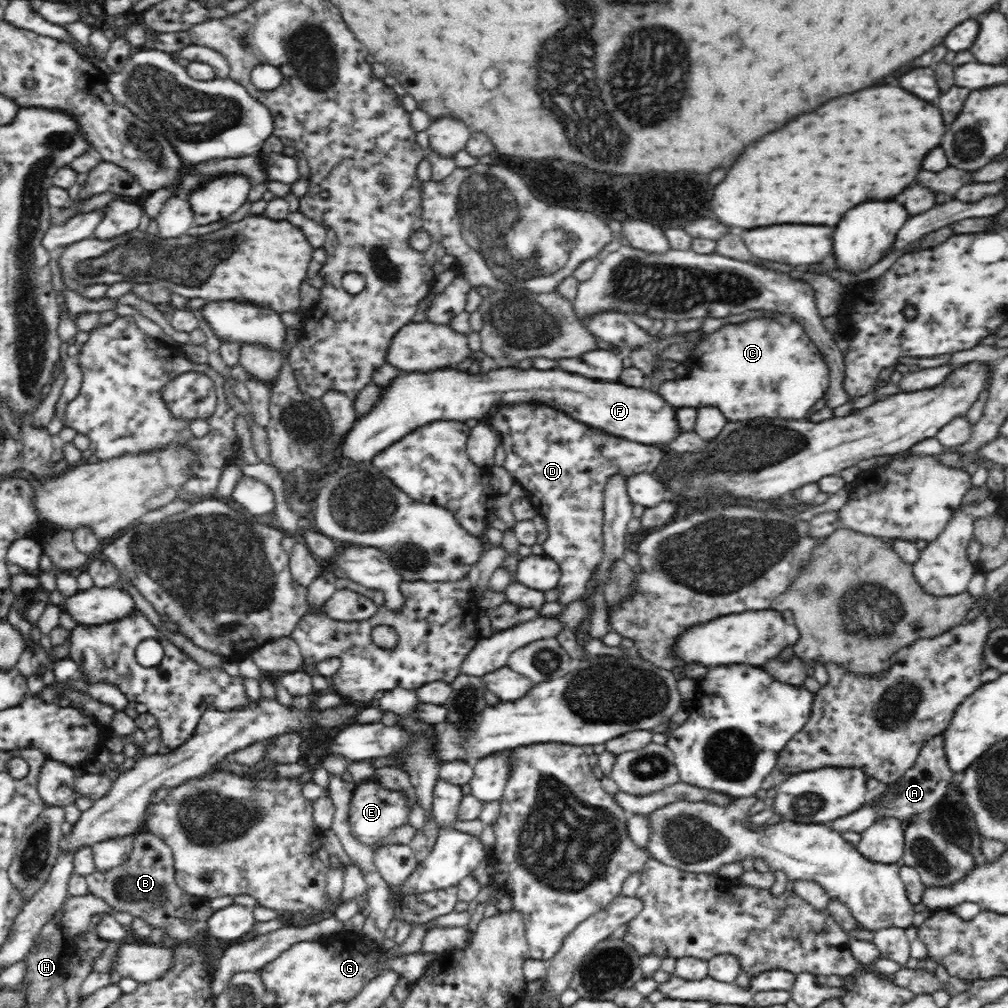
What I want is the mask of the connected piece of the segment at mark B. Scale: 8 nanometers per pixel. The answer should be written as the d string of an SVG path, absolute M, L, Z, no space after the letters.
M138 833L135 836L133 853L120 866L109 871L94 871L85 876L87 887L93 895L99 895L112 906L114 912L129 912L134 917L140 917L150 923L152 928L166 929L166 938L169 942L189 942L199 934L205 932L207 918L214 910L210 908L208 897L192 897L186 894L176 882L173 868L173 850L160 838L148 833Z

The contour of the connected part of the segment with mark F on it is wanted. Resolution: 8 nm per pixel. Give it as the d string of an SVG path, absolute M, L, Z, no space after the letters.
M444 368L444 370L434 370L434 372L408 371L396 375L390 382L386 383L386 388L382 390L382 396L374 404L374 408L366 414L358 416L358 420L349 427L350 432L344 436L340 450L342 450L342 456L348 460L354 460L354 462L371 461L376 454L386 450L393 442L398 442L419 426L424 426L429 422L434 422L434 420L466 421L475 418L482 421L482 416L486 416L492 406L532 405L534 402L536 405L551 406L578 422L605 430L608 434L632 442L648 443L648 445L660 448L664 445L667 446L668 442L677 438L681 433L675 415L676 408L647 386L626 386L624 383L593 379L558 368L548 370L498 368L498 370L490 370L486 374L468 374L468 372L458 372L454 368Z

